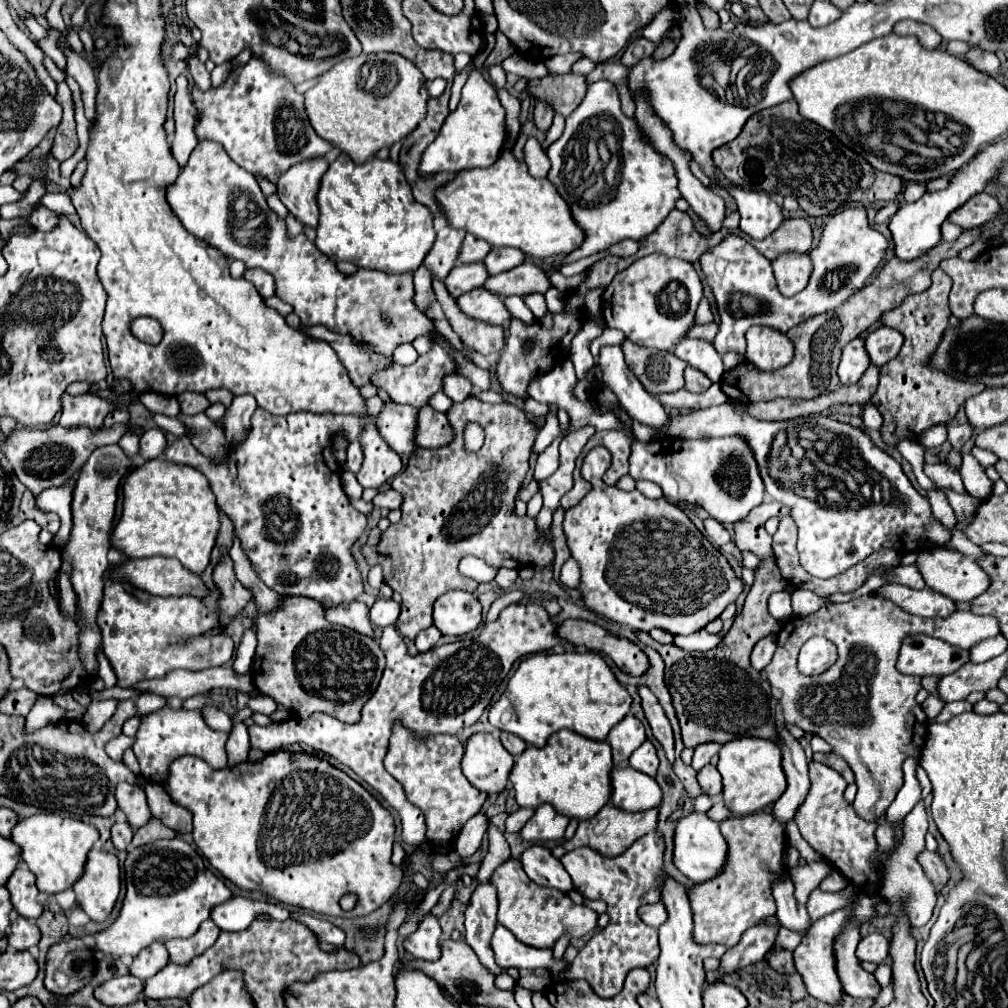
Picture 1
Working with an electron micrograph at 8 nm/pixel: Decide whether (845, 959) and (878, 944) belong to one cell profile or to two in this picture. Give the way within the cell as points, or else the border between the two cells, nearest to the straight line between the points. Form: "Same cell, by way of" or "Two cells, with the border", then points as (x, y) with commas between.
Two cells, with the border (859, 960), (858, 956), (856, 955), (856, 951), (861, 939)

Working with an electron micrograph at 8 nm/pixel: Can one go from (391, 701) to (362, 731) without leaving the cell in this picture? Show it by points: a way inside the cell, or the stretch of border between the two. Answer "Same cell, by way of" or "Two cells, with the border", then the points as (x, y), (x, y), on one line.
Same cell, by way of (380, 718)

